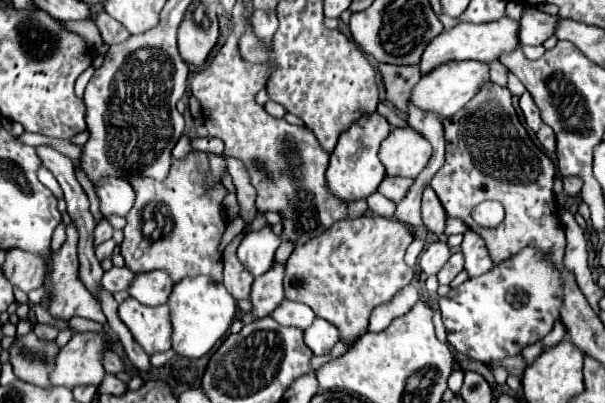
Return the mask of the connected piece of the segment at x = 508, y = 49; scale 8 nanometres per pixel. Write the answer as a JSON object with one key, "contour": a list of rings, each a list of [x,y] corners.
{"contour":[[[502,17],[498,21],[490,21],[490,23],[458,23],[454,25],[450,31],[442,31],[436,39],[432,39],[432,43],[426,47],[422,61],[420,61],[420,71],[428,73],[432,71],[432,67],[438,67],[444,61],[452,61],[452,59],[474,59],[474,61],[482,61],[482,63],[490,63],[494,59],[500,59],[500,55],[512,53],[520,41],[518,41],[518,21],[510,19],[510,17]]]}

